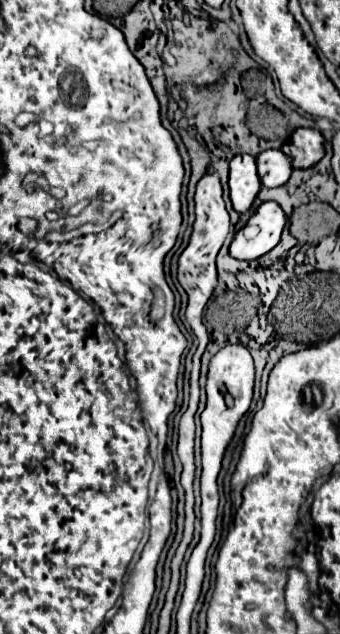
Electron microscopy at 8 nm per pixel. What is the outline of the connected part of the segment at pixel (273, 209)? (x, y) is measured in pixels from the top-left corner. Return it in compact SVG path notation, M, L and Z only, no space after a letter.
M263 202L247 224L235 234L229 254L237 260L257 260L273 250L287 224L287 214L277 202Z

